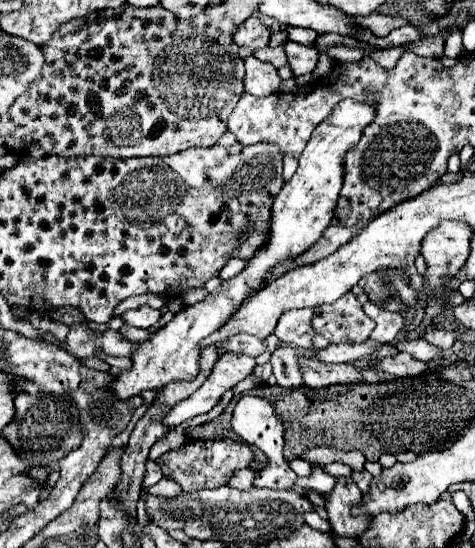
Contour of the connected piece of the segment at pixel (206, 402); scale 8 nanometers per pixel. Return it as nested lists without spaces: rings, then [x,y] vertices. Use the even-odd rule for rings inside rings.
[[[226,352],[218,358],[218,364],[212,368],[206,382],[186,400],[180,400],[172,406],[172,410],[164,416],[164,424],[168,428],[174,428],[194,416],[210,412],[222,394],[230,388],[234,388],[240,380],[252,374],[252,368],[256,366],[256,360],[246,354],[232,354]]]

